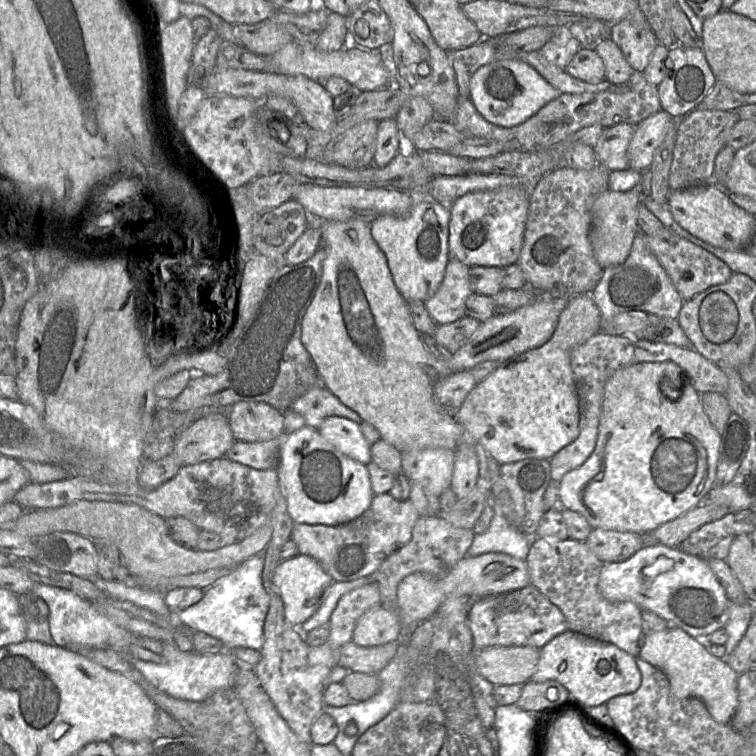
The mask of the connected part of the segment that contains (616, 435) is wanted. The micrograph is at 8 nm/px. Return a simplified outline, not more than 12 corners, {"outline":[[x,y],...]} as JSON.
{"outline":[[672,362],[619,369],[558,483],[648,534],[714,487],[721,433]]}

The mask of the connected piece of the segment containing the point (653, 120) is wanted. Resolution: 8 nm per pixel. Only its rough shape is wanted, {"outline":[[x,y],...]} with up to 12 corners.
{"outline":[[660,110],[636,124],[629,168],[649,168],[676,118]]}

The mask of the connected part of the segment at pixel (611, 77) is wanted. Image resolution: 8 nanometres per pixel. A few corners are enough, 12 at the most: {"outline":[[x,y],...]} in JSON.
{"outline":[[613,40],[594,50],[604,62],[606,78],[628,83],[635,70]]}

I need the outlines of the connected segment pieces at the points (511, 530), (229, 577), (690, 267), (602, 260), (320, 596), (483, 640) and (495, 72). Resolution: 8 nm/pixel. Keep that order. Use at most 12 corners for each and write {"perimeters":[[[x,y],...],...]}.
{"perimeters":[[[494,515],[466,557],[503,553],[526,561],[532,537]],[[265,552],[204,589],[170,621],[261,651]],[[672,231],[646,241],[684,302],[733,274]],[[641,190],[593,202],[591,242],[604,269],[622,264],[638,232]],[[298,554],[280,561],[273,585],[288,623],[298,628],[326,598],[333,581]],[[532,584],[478,599],[474,654],[541,649],[567,620]],[[519,59],[482,66],[470,96],[488,123],[524,123],[561,94]]]}

